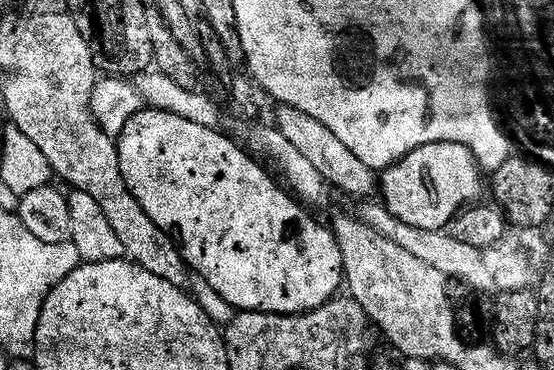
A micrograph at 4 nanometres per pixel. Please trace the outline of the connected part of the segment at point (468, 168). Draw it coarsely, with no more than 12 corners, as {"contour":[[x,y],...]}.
{"contour":[[431,142],[387,175],[401,219],[443,227],[487,206],[494,178],[471,142]]}

